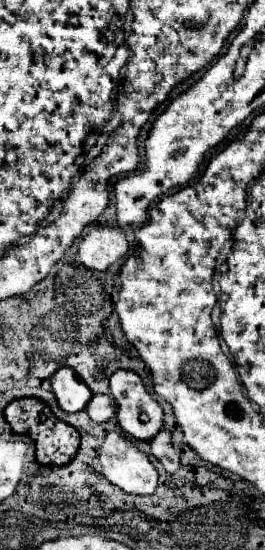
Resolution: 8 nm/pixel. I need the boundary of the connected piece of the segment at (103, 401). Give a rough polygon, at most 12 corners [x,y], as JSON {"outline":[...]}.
{"outline":[[94,394],[86,412],[94,422],[108,422],[116,404],[108,394]]}

